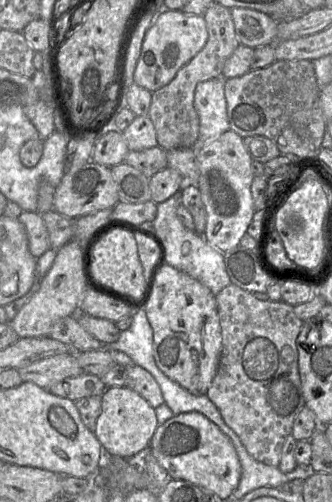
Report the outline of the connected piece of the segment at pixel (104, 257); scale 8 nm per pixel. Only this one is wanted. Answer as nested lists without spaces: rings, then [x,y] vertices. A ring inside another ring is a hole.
[[[114,229],[105,235],[93,250],[92,275],[100,283],[113,287],[134,298],[145,291],[147,272],[141,264],[135,234],[124,229]]]

